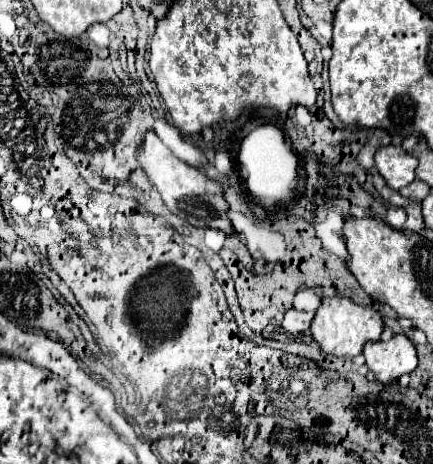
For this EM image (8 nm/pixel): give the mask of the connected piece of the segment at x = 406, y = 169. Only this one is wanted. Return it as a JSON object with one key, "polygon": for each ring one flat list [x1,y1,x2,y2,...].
{"polygon":[[387,145,375,153,375,167,391,189,401,189,415,179,417,159,399,145]]}

